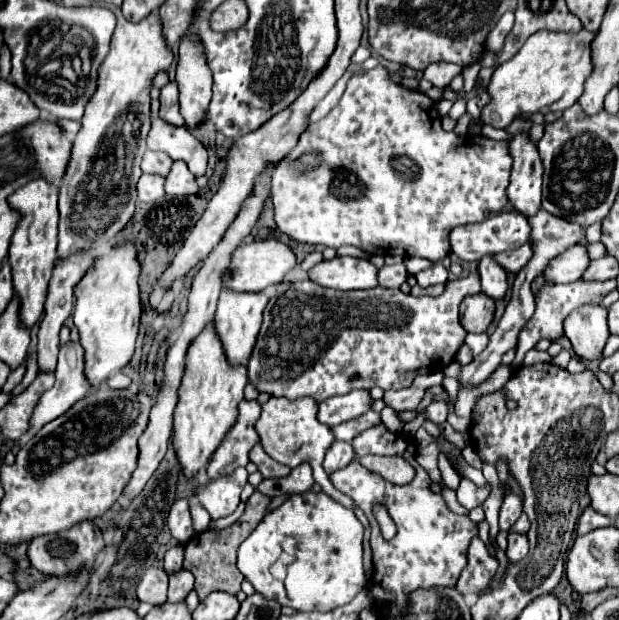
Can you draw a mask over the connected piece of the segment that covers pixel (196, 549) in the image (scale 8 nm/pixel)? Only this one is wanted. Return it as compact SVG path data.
M254 491L250 495L250 499L246 501L246 511L240 517L240 521L236 521L234 525L230 525L228 529L222 531L204 531L194 535L194 539L190 539L184 547L184 569L188 569L194 577L194 591L198 593L198 599L206 599L212 591L224 591L230 595L236 595L240 591L240 583L244 581L244 575L238 571L236 567L236 549L240 547L240 543L256 529L256 523L264 517L264 509L270 503L268 497L258 495L258 491Z

